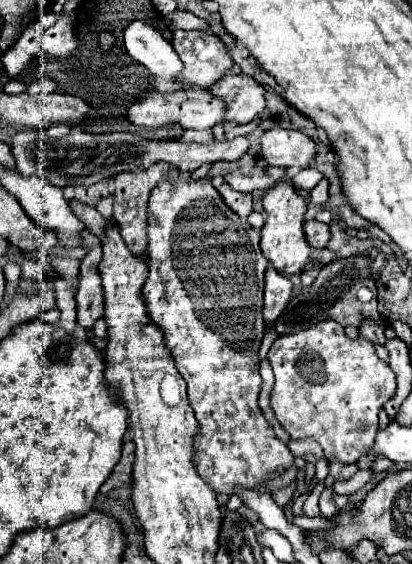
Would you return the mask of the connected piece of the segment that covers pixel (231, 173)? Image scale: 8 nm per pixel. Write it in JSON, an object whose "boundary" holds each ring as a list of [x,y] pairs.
{"boundary":[[[242,155],[236,161],[218,161],[212,163],[208,171],[208,179],[214,177],[224,177],[224,181],[240,193],[250,193],[256,189],[270,189],[274,183],[286,177],[286,169],[280,167],[270,167],[260,155]]]}

